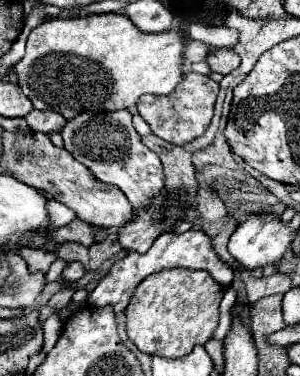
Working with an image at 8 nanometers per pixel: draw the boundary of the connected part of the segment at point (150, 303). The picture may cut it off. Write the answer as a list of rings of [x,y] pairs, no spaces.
[[[163,269],[143,279],[125,309],[127,337],[147,355],[177,359],[189,355],[195,345],[205,345],[219,323],[223,287],[207,273],[193,269]]]

